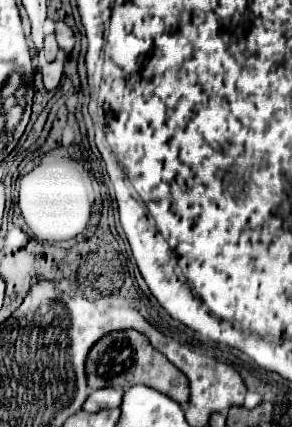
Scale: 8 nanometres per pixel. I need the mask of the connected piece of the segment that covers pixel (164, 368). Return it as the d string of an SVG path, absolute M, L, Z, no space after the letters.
M133 328L109 332L109 336L97 340L97 344L93 344L93 348L89 350L89 360L85 364L85 376L87 376L89 390L107 388L107 386L125 390L129 386L143 384L143 386L149 386L149 388L173 398L183 408L189 402L187 376L179 368L169 364L169 360L161 352L157 352L141 332L137 332Z

